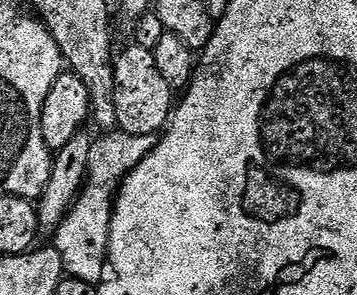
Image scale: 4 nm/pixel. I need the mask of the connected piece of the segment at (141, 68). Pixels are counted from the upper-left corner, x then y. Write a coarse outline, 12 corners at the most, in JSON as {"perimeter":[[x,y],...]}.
{"perimeter":[[131,43],[114,63],[118,128],[158,134],[176,92],[153,51]]}

